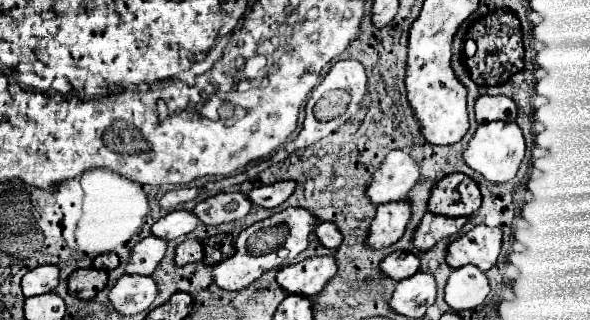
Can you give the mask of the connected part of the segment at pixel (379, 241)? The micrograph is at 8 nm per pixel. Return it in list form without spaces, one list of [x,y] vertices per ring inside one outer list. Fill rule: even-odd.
[[[409,199],[383,203],[381,207],[377,207],[377,215],[371,223],[367,241],[375,249],[391,247],[403,237],[409,221],[411,221],[411,201]]]

